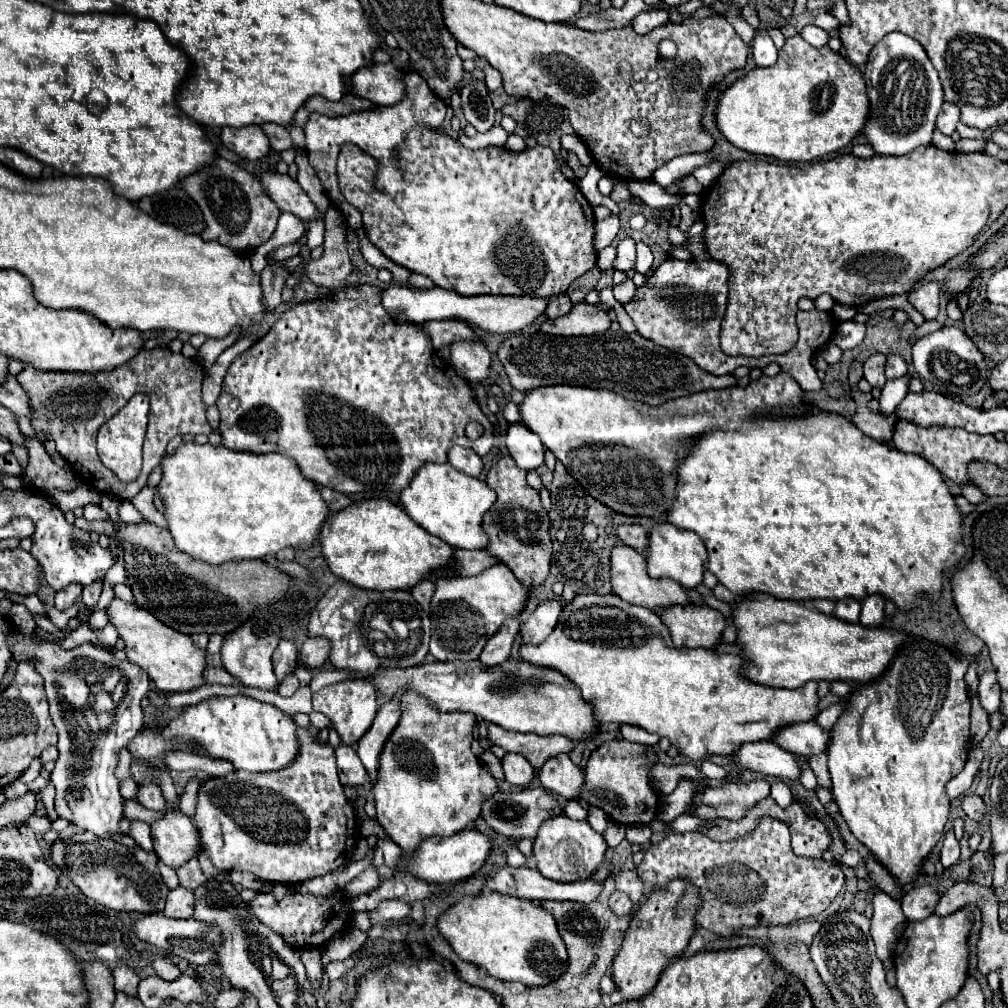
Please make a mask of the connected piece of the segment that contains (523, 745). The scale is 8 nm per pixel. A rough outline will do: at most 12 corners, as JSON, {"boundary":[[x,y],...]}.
{"boundary":[[488,724],[490,740],[520,752],[538,770],[548,758],[570,754],[564,736],[538,736]]}

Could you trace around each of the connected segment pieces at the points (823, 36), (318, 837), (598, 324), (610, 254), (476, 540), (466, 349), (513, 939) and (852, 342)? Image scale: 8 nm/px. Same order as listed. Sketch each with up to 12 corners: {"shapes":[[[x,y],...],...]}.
{"shapes":[[[808,24],[800,34],[808,44],[826,46],[828,32]],[[334,748],[200,784],[218,870],[296,884],[350,864]],[[578,304],[540,330],[558,336],[592,336],[610,328],[602,306]],[[606,246],[598,252],[600,272],[614,270],[616,250]],[[424,464],[400,500],[454,548],[484,550],[496,492],[450,464]],[[454,342],[450,364],[470,382],[490,374],[482,342]],[[464,896],[438,920],[454,952],[502,982],[568,968],[534,900]],[[842,322],[834,342],[842,350],[864,340],[864,324]]]}

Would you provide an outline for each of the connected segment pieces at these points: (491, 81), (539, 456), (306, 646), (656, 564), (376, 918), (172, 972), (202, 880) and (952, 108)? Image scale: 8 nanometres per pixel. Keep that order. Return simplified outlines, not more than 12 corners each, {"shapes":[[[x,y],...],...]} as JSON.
{"shapes":[[[475,59],[485,75],[488,90],[498,90],[502,86],[500,72],[487,61]],[[510,424],[506,448],[522,470],[544,464],[546,446],[524,424]],[[308,638],[298,652],[298,662],[322,668],[330,644],[324,638]],[[658,524],[648,574],[684,588],[702,584],[706,546],[674,524]],[[384,900],[370,918],[376,924],[410,914],[410,904]],[[160,958],[152,964],[162,980],[176,980],[180,970],[172,960]],[[198,860],[176,870],[184,888],[206,884]],[[944,102],[936,128],[946,136],[956,130],[960,110],[952,102]]]}

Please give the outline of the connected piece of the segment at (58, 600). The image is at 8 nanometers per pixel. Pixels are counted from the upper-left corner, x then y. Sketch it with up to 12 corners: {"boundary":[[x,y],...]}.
{"boundary":[[68,584],[56,592],[54,606],[70,608],[82,594],[80,584]]}

